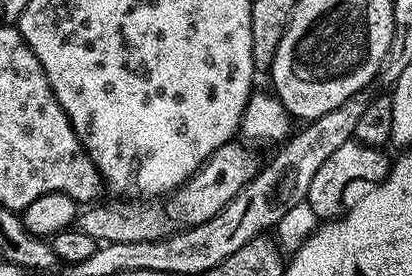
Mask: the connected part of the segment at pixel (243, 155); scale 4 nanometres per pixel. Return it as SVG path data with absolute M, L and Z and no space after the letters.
M230 142L219 146L205 159L199 169L187 182L183 182L177 189L160 200L149 198L144 202L130 202L121 198L117 204L94 203L86 207L77 217L76 228L83 234L91 234L98 242L151 242L161 240L175 232L182 232L185 228L203 226L203 222L211 222L227 202L251 182L251 178L259 171L259 163L253 157L254 149L241 142Z

